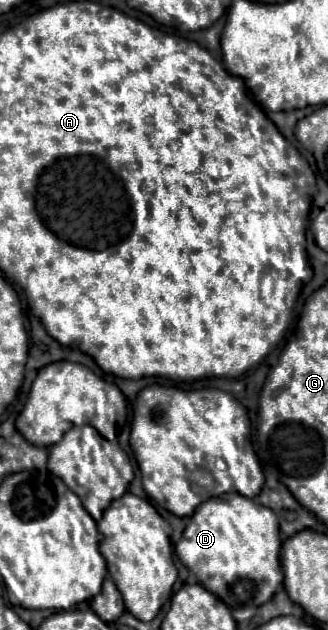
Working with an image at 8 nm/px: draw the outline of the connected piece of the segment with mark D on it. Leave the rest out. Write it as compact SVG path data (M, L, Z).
M237 492L203 502L175 546L177 558L197 574L199 584L229 608L259 608L273 598L283 584L279 550L281 536L275 512Z

